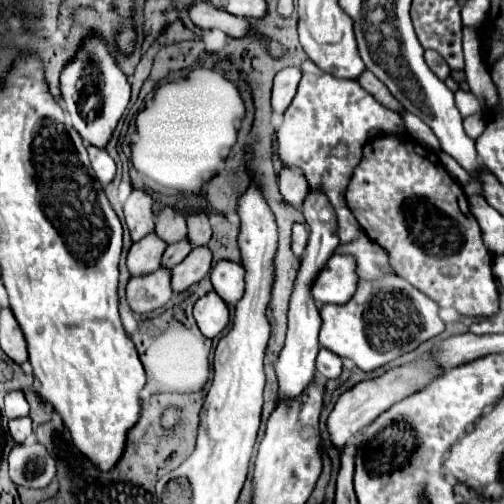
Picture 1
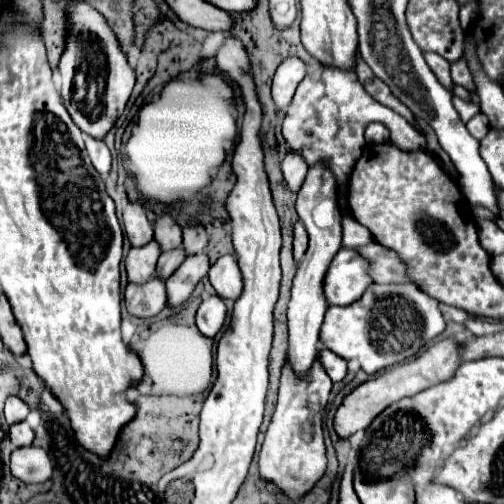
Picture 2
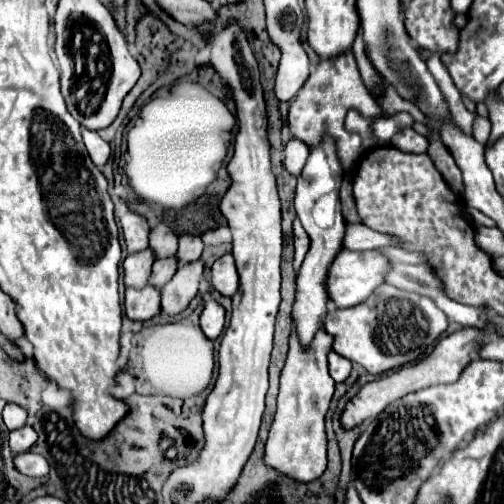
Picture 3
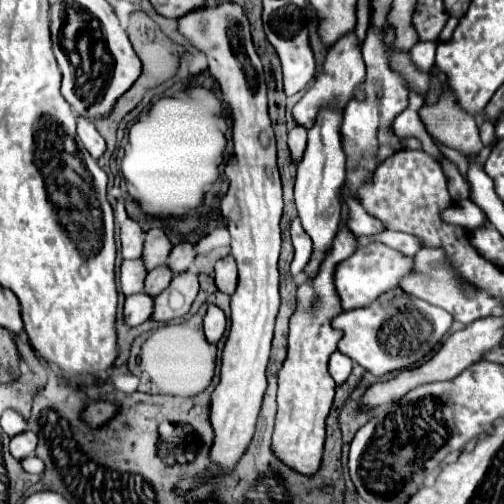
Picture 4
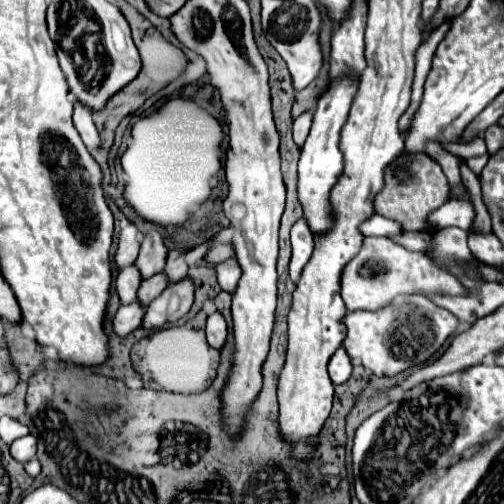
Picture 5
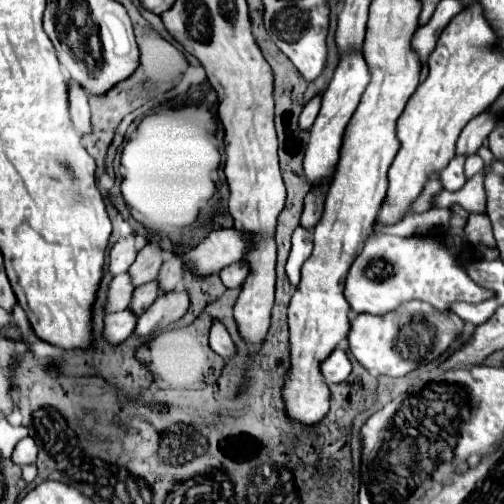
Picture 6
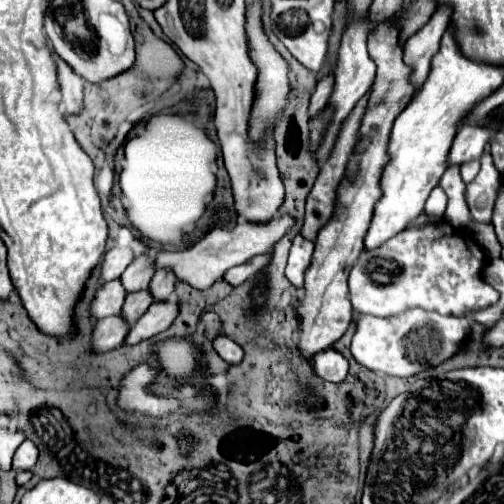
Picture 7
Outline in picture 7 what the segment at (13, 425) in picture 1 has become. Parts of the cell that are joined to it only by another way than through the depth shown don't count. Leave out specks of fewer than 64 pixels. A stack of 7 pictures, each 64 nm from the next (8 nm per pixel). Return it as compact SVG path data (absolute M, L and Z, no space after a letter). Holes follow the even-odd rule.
M24 440L12 460L14 470L30 470L38 460L38 448L32 444L32 440Z

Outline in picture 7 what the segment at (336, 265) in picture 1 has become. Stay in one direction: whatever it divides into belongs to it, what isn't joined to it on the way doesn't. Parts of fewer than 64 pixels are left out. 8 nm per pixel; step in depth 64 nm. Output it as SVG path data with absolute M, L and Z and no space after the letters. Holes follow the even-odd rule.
M448 222L428 224L408 228L390 240L386 240L380 248L372 252L362 252L358 262L354 264L348 288L350 288L350 302L358 314L372 314L372 316L394 316L408 308L424 308L430 312L438 312L442 316L468 316L472 310L482 310L498 302L498 292L480 278L480 270L486 264L484 252L472 240L466 230L456 230Z

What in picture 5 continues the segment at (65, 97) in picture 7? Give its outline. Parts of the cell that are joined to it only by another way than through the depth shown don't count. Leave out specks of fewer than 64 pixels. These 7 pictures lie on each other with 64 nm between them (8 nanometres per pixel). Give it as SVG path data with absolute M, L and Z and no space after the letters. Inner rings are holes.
M82 104L74 106L74 126L76 126L82 142L86 144L86 148L90 152L94 152L100 146L100 136L98 136L94 122L92 122L92 112Z

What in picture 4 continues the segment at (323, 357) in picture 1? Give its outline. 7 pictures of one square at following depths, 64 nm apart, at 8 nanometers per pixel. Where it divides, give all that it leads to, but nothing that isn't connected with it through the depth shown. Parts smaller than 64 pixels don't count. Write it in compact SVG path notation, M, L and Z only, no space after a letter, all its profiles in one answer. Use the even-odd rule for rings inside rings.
M334 352L330 356L330 376L336 384L342 384L352 372L352 360L340 352Z

